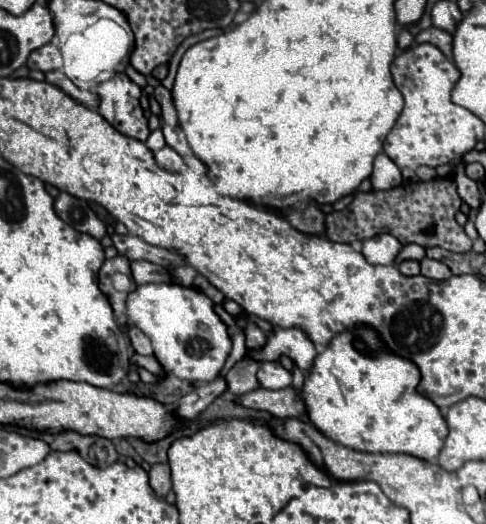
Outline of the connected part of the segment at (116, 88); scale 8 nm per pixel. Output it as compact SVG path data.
M115 75L113 79L101 83L97 87L101 95L99 113L123 135L129 135L137 141L145 141L149 137L147 119L143 117L143 111L139 107L139 95L141 89L125 75Z

